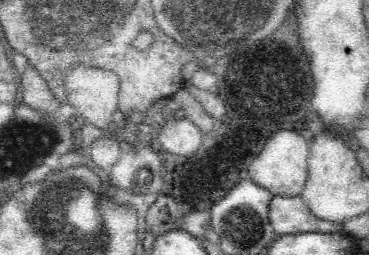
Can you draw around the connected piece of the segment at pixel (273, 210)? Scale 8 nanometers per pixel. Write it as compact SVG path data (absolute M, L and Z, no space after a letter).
M300 195L274 196L269 205L269 218L273 230L280 236L300 231L314 231L316 233L334 233L344 231L344 221L334 223L316 217Z

